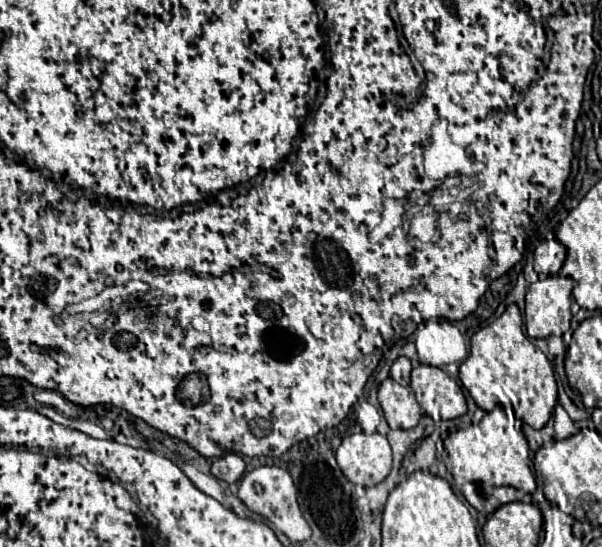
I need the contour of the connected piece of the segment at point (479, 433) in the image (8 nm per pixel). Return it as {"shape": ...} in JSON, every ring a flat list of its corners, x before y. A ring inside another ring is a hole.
{"shape":[[499,405,495,410,487,412,487,414,481,418,481,422,479,422,479,424,471,424,469,428,458,429,457,431,453,430,449,433,449,436,445,438,445,451,447,455,444,457,444,463,447,470,453,477,453,487,457,492,461,492,461,494,465,496,465,500,467,500,475,510,479,510,479,512,483,512,483,510,485,510,485,514,493,514,499,506,503,506,503,504,507,504,507,502,521,500,525,494,535,492,535,478,533,478,533,472,531,472,531,460,529,460,529,444,527,444,527,440,525,440,521,427,522,422,515,418,512,406,508,405,504,407]]}

